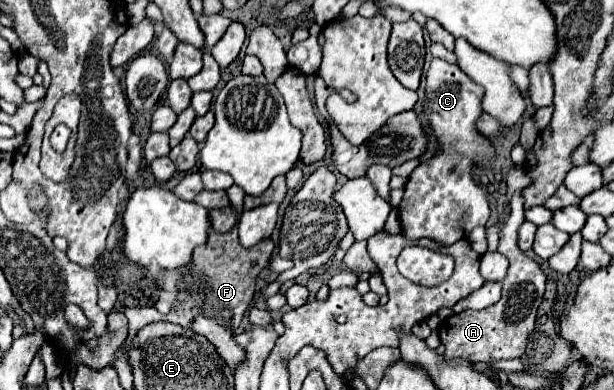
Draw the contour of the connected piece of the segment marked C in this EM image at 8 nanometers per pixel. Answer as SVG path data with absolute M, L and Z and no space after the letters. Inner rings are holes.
M445 59L431 61L427 71L427 109L423 115L431 121L441 153L419 165L405 187L405 197L399 205L399 223L407 239L419 241L427 237L447 247L487 223L489 205L485 189L479 187L473 175L473 167L479 161L495 157L495 147L475 129L475 121L483 113L481 99L483 89L459 65L451 65Z

